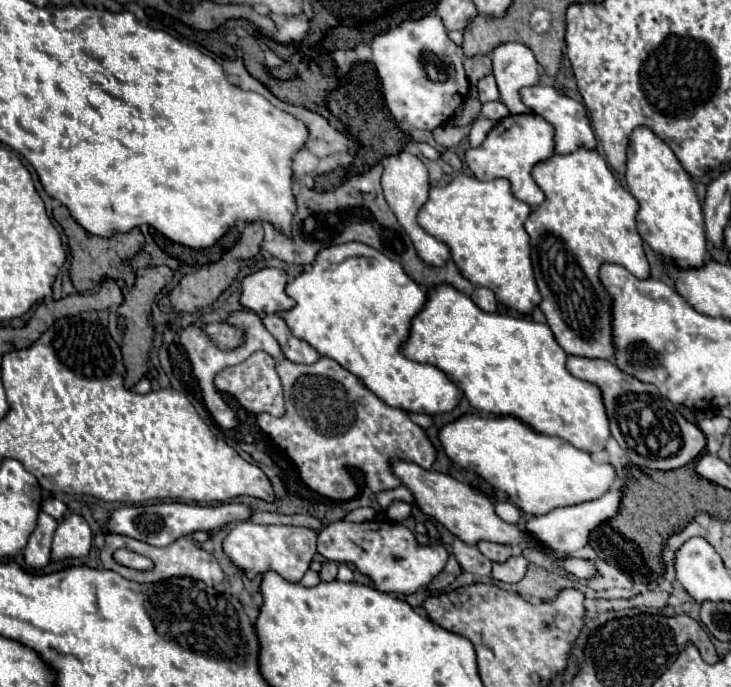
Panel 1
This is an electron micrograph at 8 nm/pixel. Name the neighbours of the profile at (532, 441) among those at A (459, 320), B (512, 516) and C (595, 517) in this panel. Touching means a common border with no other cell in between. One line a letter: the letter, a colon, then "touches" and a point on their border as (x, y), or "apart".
A: touches (532, 428)
B: touches (515, 506)
C: touches (574, 504)

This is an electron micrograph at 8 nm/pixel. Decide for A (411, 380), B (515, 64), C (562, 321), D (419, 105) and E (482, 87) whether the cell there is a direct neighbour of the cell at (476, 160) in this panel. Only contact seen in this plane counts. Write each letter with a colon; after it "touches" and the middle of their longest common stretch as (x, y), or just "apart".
A: apart
B: touches (519, 113)
C: touches (536, 183)
D: apart
E: apart

